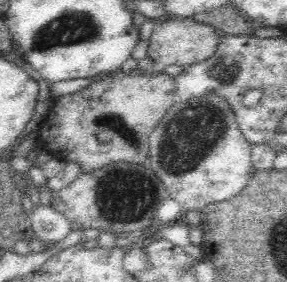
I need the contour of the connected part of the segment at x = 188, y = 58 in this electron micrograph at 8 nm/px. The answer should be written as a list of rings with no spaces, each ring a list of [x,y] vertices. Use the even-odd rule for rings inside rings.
[[[192,17],[160,20],[151,35],[147,57],[155,62],[157,68],[168,65],[180,65],[185,68],[199,61],[205,61],[216,53],[221,36],[211,26],[199,24]]]

